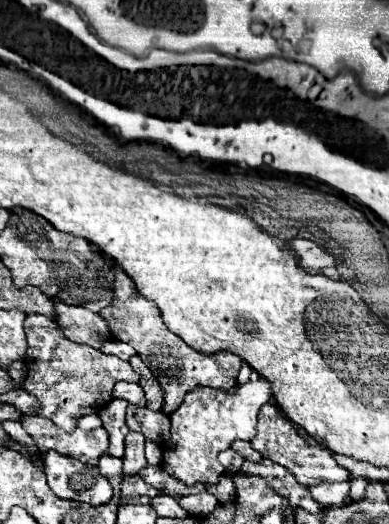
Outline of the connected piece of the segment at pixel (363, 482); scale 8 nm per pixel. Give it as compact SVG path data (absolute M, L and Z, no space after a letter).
M349 477L351 481L349 481L349 485L351 485L351 499L353 501L357 501L357 499L363 499L363 495L365 495L365 487L367 487L367 479L363 479L363 477Z

